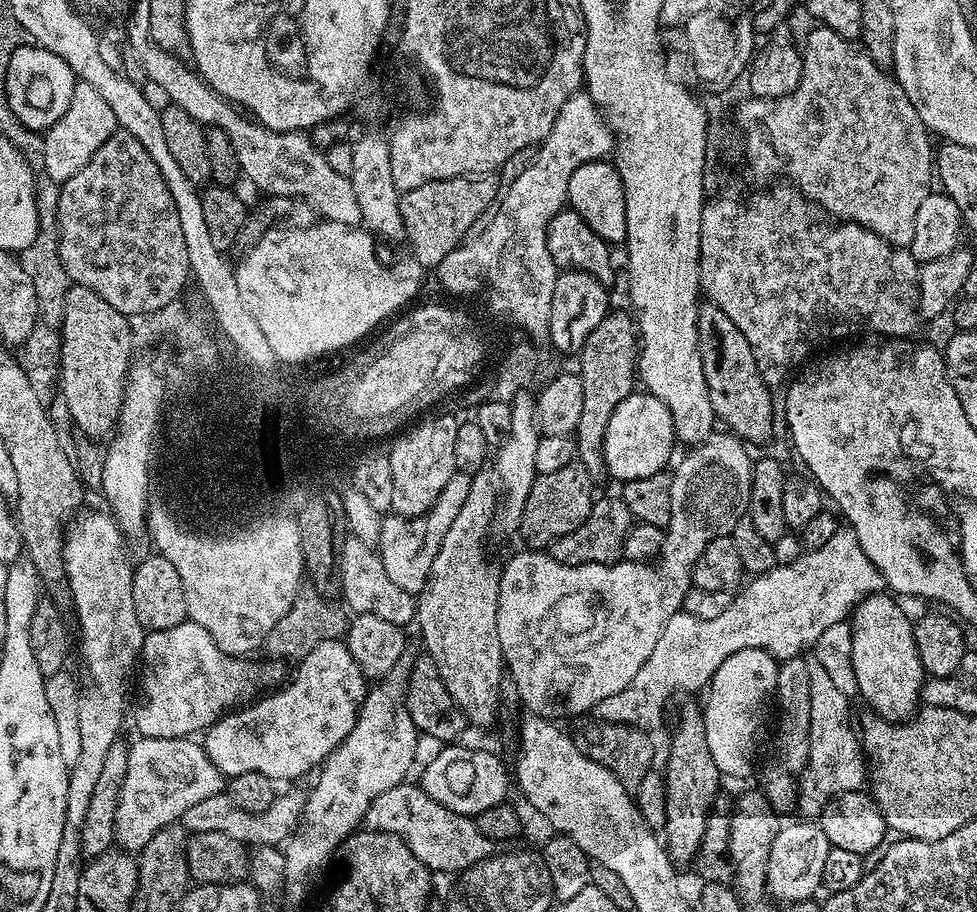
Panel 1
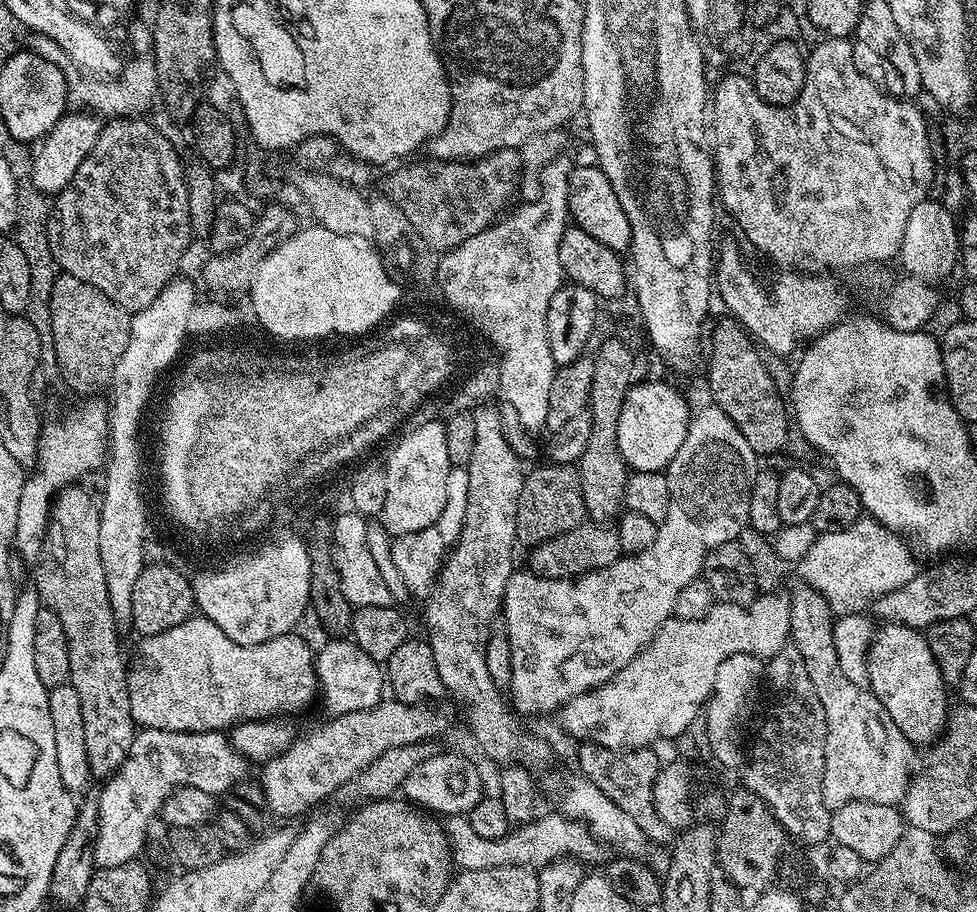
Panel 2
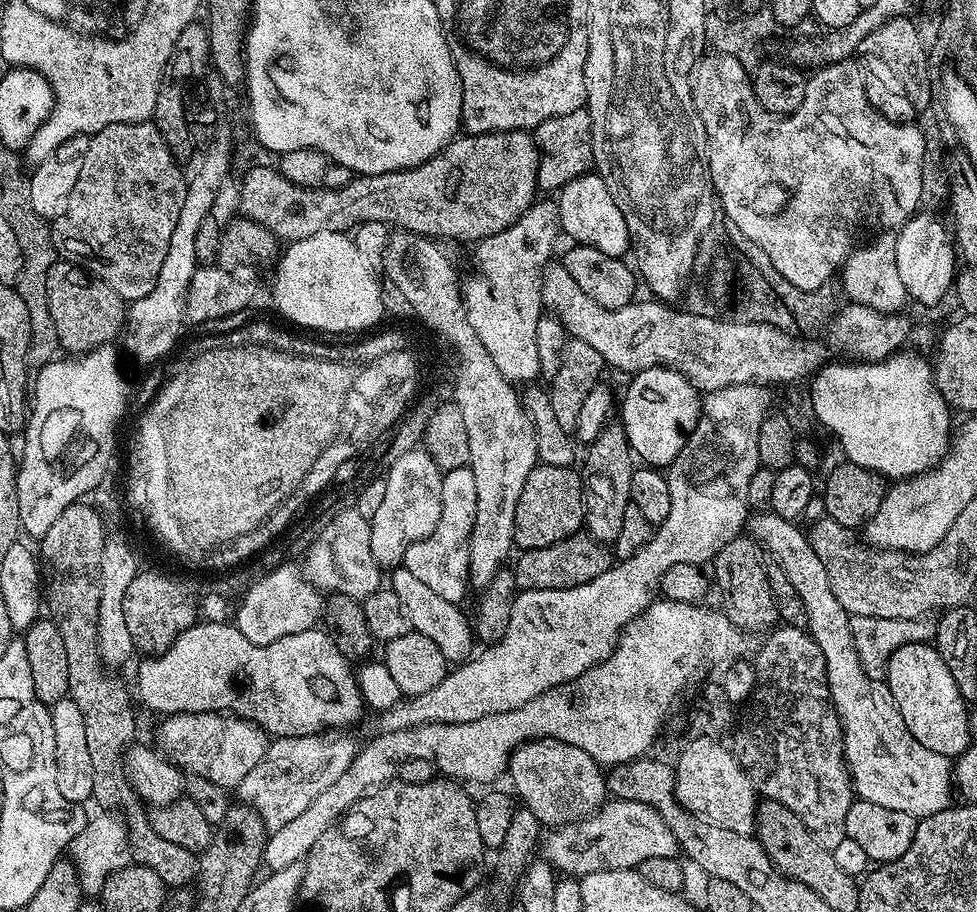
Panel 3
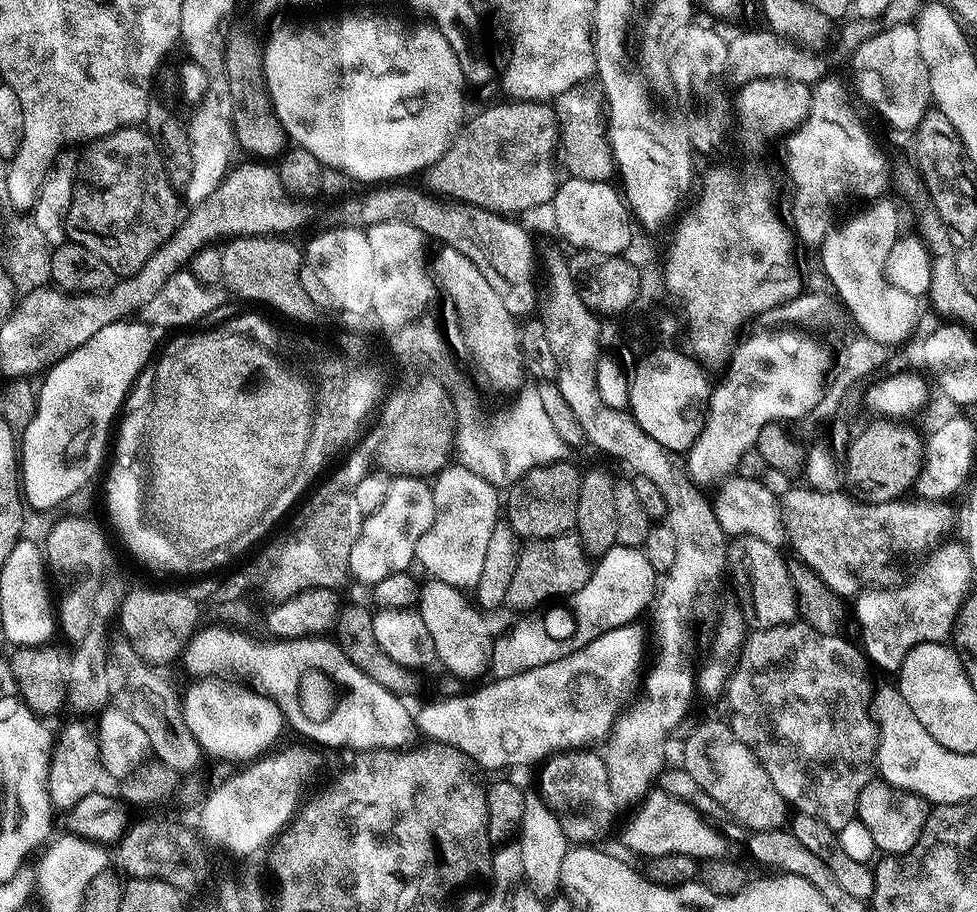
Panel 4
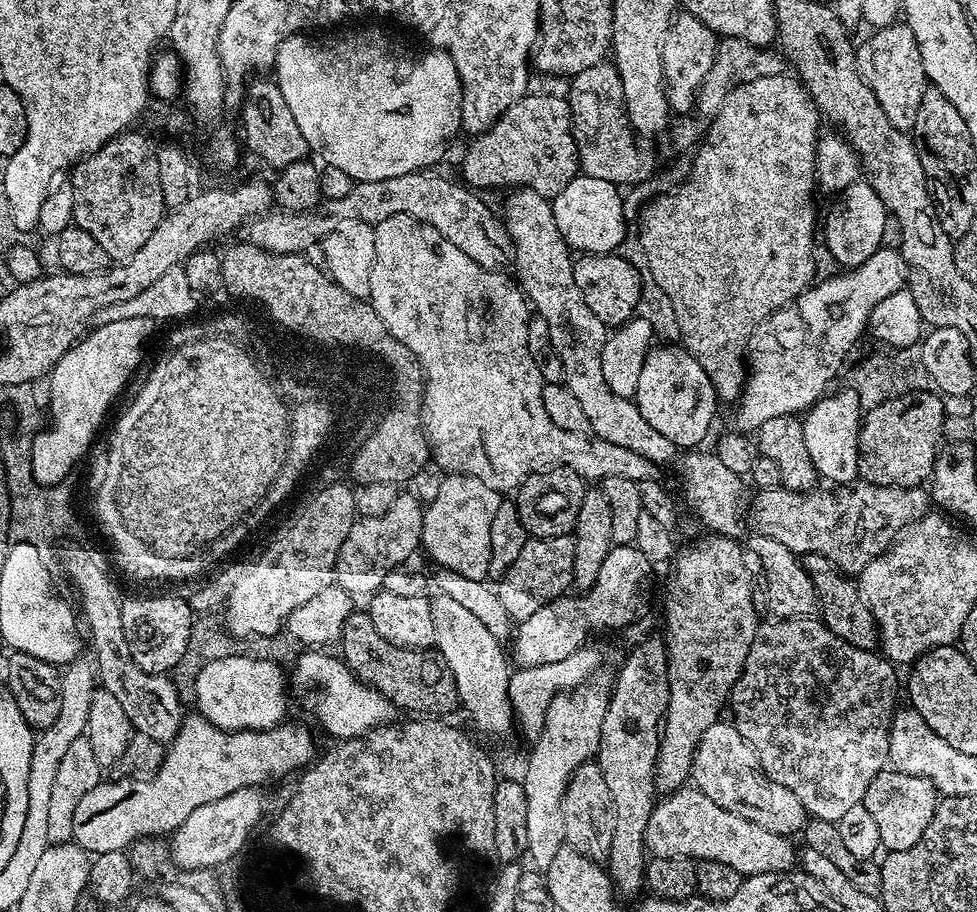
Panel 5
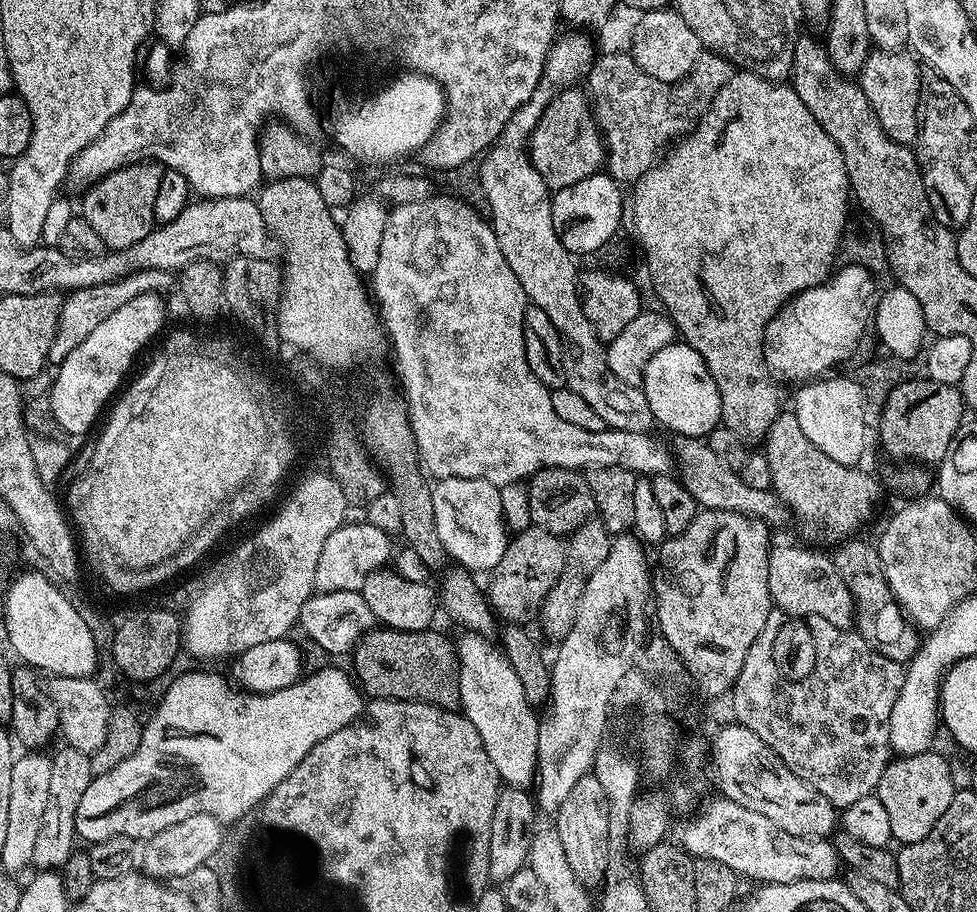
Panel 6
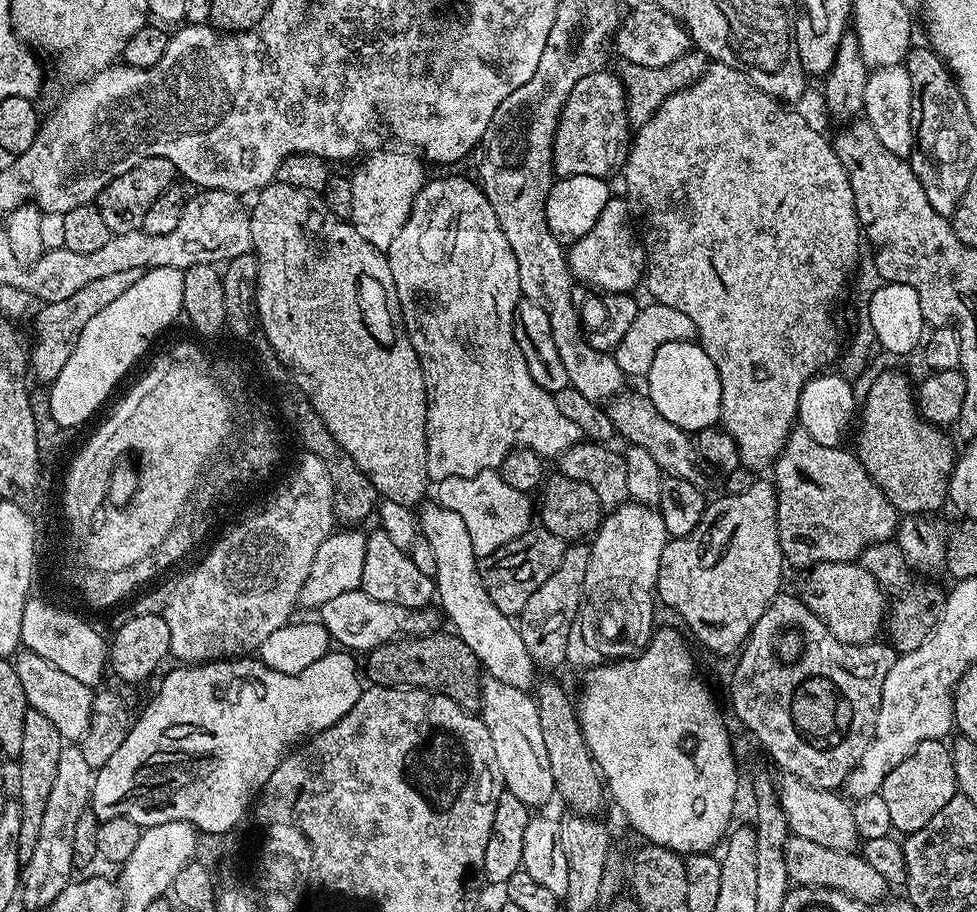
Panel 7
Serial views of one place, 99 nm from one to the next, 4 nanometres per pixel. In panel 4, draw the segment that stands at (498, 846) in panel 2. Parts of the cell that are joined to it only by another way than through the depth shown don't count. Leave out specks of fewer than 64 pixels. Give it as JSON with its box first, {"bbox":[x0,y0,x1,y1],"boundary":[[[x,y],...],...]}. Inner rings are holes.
{"bbox":[624,790,722,858],"boundary":[[[653,790],[635,805],[636,813],[624,824],[624,844],[643,858],[662,854],[686,854],[697,858],[716,858],[721,855],[722,844],[692,808],[674,800],[664,792]]]}

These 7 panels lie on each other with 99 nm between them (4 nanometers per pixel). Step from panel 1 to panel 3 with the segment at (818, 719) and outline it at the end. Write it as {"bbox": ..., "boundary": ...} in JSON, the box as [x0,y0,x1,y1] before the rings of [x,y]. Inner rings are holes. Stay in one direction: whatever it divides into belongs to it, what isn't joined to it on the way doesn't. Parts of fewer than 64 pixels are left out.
{"bbox":[746,510,954,818],"boundary":[[[756,510],[748,516],[746,528],[751,539],[765,553],[773,556],[775,567],[785,572],[789,585],[794,586],[802,606],[805,607],[807,620],[806,632],[822,650],[822,658],[826,666],[826,678],[832,705],[836,707],[836,716],[840,719],[840,729],[844,735],[844,762],[848,765],[848,776],[852,779],[853,793],[866,802],[878,802],[878,806],[887,806],[890,810],[902,810],[906,814],[923,818],[930,814],[938,814],[949,807],[948,800],[954,796],[954,764],[942,754],[934,754],[934,750],[926,750],[910,730],[906,730],[906,722],[902,722],[902,710],[898,710],[898,702],[894,702],[894,694],[890,694],[884,680],[872,680],[866,670],[862,670],[862,662],[858,650],[854,646],[850,617],[838,598],[834,598],[834,590],[830,590],[830,578],[826,578],[826,566],[822,566],[822,558],[814,554],[814,546],[808,540],[805,529],[796,528],[793,521],[782,518],[770,510]]]}

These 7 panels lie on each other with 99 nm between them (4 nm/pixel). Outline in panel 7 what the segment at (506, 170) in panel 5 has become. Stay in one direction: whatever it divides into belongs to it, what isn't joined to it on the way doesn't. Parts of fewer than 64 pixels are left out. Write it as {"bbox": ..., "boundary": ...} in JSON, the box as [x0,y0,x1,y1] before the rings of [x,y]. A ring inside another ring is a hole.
{"bbox":[552,71,628,178],"boundary":[[[608,71],[586,74],[586,78],[582,78],[582,82],[570,92],[552,147],[552,170],[557,177],[590,174],[608,178],[611,172],[619,173],[628,161],[628,95],[624,93],[624,83],[619,75]]]}

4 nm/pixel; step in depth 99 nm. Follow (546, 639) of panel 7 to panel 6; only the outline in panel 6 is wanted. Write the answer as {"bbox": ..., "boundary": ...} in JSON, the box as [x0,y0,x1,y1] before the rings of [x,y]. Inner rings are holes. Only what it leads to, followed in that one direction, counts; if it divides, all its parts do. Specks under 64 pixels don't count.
{"bbox":[538,518,613,642],"boundary":[[[598,518],[587,520],[577,532],[571,533],[567,537],[564,569],[558,582],[554,582],[550,594],[546,594],[538,617],[538,625],[540,624],[541,630],[553,642],[562,641],[566,638],[566,634],[570,634],[570,630],[574,626],[574,618],[578,618],[582,590],[586,590],[586,582],[590,582],[590,574],[594,574],[594,570],[598,570],[598,566],[602,566],[602,562],[606,562],[613,539],[604,523]]]}

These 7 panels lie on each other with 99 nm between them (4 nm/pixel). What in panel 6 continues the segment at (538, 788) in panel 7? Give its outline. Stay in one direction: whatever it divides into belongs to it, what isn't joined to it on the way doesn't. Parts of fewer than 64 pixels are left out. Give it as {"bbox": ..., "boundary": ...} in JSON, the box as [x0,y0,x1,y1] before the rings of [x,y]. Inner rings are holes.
{"bbox":[456,634,540,789],"boundary":[[[464,634],[456,644],[456,653],[460,658],[460,708],[462,715],[474,722],[474,730],[482,738],[486,746],[486,754],[490,754],[490,762],[494,762],[494,770],[498,770],[501,781],[514,788],[531,789],[538,777],[538,740],[540,720],[536,716],[537,709],[526,698],[526,690],[522,690],[522,681],[514,674],[514,666],[504,656],[503,651],[489,637],[479,634]]]}

